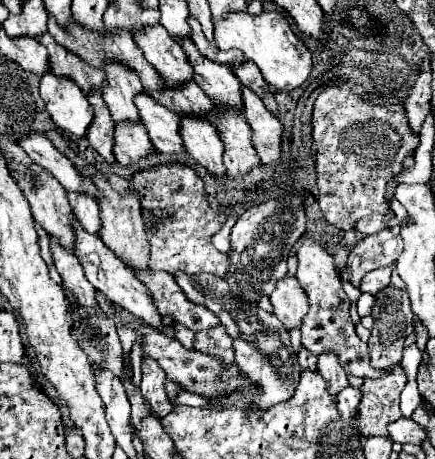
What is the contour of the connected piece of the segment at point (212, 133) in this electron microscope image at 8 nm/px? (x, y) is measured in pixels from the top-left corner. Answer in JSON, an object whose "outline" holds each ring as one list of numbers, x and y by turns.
{"outline":[[180,115,180,137,184,141,184,149,198,165,206,167,218,177,224,177,222,141,218,139,218,131,206,119]]}

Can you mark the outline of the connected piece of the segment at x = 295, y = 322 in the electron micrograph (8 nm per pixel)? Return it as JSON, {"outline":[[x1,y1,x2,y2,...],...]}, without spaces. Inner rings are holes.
{"outline":[[286,275,276,283,270,301,274,315,284,323,288,331,302,325,302,317,308,313,308,297,294,275]]}

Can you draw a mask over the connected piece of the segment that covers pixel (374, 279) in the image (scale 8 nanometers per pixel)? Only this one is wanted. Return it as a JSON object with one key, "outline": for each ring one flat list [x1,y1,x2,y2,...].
{"outline":[[382,267,382,269,376,269,376,271,370,271,364,275,362,283,360,283,360,291,362,293,370,293,370,295,376,295,382,285,388,285,390,281,390,267]]}

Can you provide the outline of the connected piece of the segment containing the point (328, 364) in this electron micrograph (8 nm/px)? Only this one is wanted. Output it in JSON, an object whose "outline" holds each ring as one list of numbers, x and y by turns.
{"outline":[[320,353,318,355,318,373,322,373,322,377,328,381,332,395,338,395,344,387,348,387,346,371,338,363,336,353]]}

